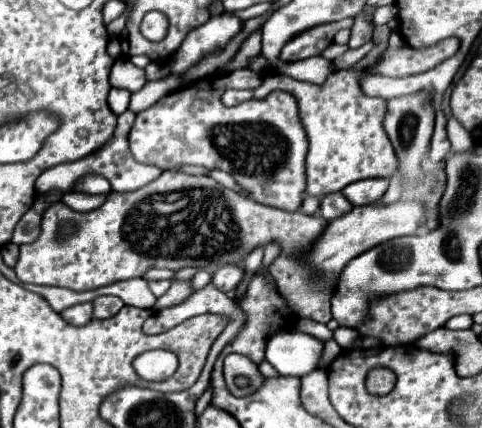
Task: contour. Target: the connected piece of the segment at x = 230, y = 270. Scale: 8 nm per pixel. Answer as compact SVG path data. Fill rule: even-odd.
M221 266L213 272L211 284L215 284L215 288L219 288L221 292L233 292L241 282L241 278L243 270L239 266Z

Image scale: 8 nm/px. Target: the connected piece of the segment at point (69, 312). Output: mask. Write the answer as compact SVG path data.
M91 302L75 304L75 306L67 308L67 310L63 310L61 318L71 326L83 326L93 318L93 304Z

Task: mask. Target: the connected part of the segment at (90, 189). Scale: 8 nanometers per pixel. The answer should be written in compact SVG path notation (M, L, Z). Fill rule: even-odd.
M85 176L77 182L75 190L85 194L99 194L99 192L111 192L111 184L103 176Z

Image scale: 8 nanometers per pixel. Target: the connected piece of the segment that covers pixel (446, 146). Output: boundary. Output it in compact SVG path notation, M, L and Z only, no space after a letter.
M437 110L437 120L435 120L435 134L431 138L431 160L433 162L441 162L445 160L445 156L451 150L451 142L447 138L447 118L443 116L443 112Z

